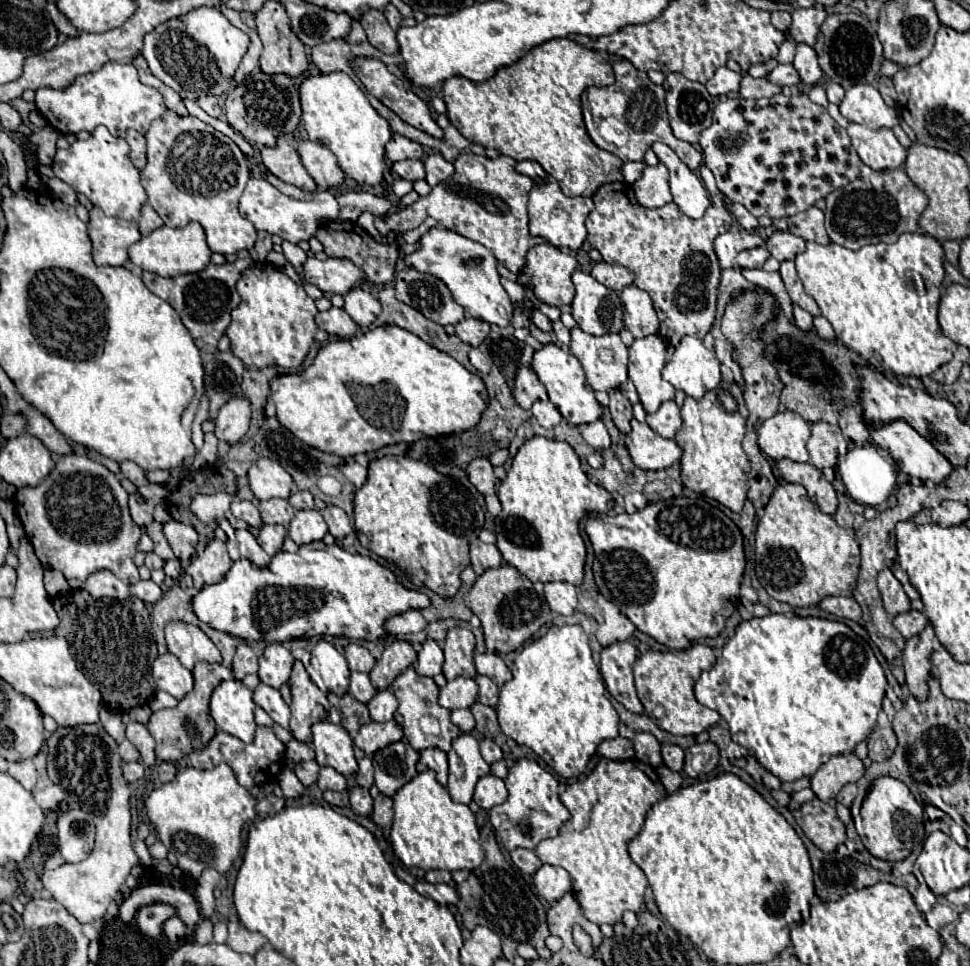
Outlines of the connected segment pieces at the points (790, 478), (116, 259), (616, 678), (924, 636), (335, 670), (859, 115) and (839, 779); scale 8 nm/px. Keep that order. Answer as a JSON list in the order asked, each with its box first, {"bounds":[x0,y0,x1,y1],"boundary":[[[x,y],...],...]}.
[{"bounds":[777,460,837,514],"boundary":[[[779,460],[777,466],[779,466],[781,478],[785,482],[805,486],[809,498],[825,514],[835,514],[835,510],[837,510],[837,494],[835,494],[835,488],[825,480],[821,470],[817,470],[809,462],[799,464],[799,462],[793,462],[793,460]]]},{"bounds":[89,206,141,266],"boundary":[[[99,206],[89,210],[89,238],[93,242],[93,260],[97,266],[123,266],[127,264],[127,248],[141,240],[135,222],[105,216]]]},{"bounds":[601,642,643,712],"boundary":[[[615,642],[601,652],[601,676],[611,696],[631,712],[643,712],[643,704],[633,684],[633,664],[637,648],[631,642]]]},{"bounds":[903,626,935,702],"boundary":[[[927,626],[917,638],[907,640],[907,646],[903,650],[905,686],[909,694],[919,702],[927,700],[927,694],[929,694],[927,678],[931,678],[929,656],[933,652],[933,638],[935,638],[935,632],[931,626]]]},{"bounds":[306,640,349,696],"boundary":[[[319,640],[311,650],[310,665],[306,668],[312,682],[324,693],[337,696],[347,694],[349,688],[349,668],[343,654],[339,654],[333,644]]]},{"bounds":[839,84,899,130],"boundary":[[[855,84],[845,92],[843,102],[839,104],[841,114],[849,122],[865,124],[873,130],[893,128],[899,124],[899,114],[895,108],[887,106],[879,90],[871,84]]]},{"bounds":[811,752,865,802],"boundary":[[[855,752],[831,756],[829,762],[825,762],[811,778],[811,788],[817,798],[829,802],[845,784],[857,782],[863,776],[863,770],[865,764]]]}]

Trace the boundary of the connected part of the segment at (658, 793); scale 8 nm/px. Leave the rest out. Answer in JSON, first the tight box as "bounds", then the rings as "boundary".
{"bounds":[535,758,665,924],"boundary":[[[601,758],[583,782],[569,784],[561,794],[561,802],[571,812],[571,818],[563,822],[555,838],[543,840],[535,852],[543,862],[557,864],[569,872],[573,894],[587,920],[595,924],[615,924],[625,910],[640,913],[647,878],[629,858],[627,846],[639,834],[647,810],[665,796],[665,786],[653,766],[639,760],[619,762],[607,758]]]}

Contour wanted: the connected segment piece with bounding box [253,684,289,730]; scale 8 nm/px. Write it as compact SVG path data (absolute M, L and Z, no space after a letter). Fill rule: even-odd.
M259 684L253 690L253 702L257 706L261 706L277 724L281 724L285 730L289 730L289 706L283 702L279 690L275 690L267 684Z

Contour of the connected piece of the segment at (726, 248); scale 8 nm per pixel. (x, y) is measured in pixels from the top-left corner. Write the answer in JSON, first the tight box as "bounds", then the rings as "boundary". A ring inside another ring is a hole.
{"bounds":[715,232,763,268],"boundary":[[[725,232],[715,238],[715,252],[719,258],[721,268],[733,268],[735,266],[735,256],[743,248],[755,248],[761,246],[763,238],[751,234],[751,232]]]}

